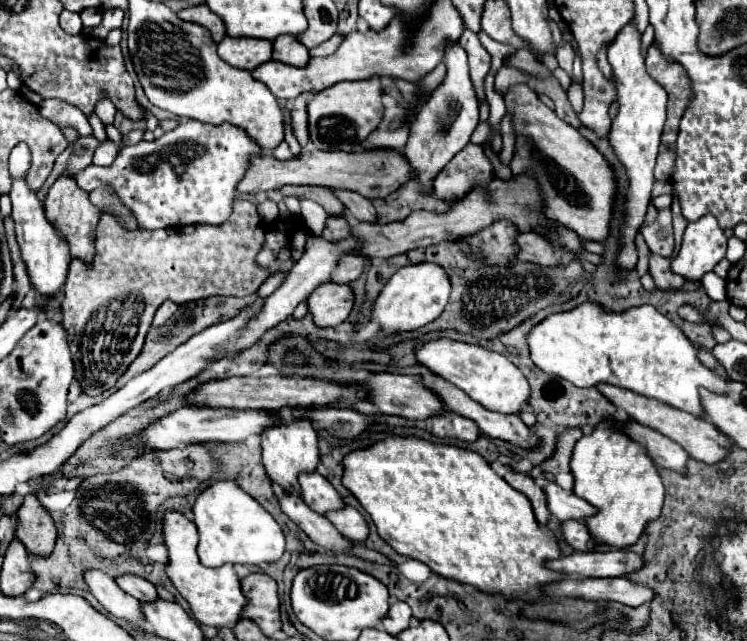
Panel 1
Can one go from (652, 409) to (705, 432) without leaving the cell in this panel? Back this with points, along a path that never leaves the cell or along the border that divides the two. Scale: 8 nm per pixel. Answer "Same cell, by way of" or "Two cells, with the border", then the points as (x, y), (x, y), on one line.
Same cell, by way of (680, 418)

